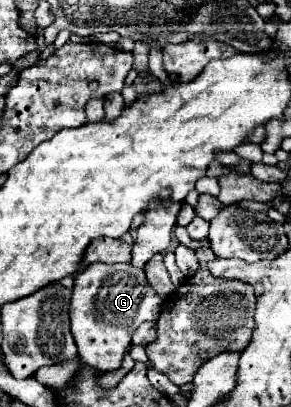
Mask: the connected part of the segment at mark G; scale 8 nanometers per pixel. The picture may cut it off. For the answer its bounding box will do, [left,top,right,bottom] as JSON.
[70,264,162,372]

